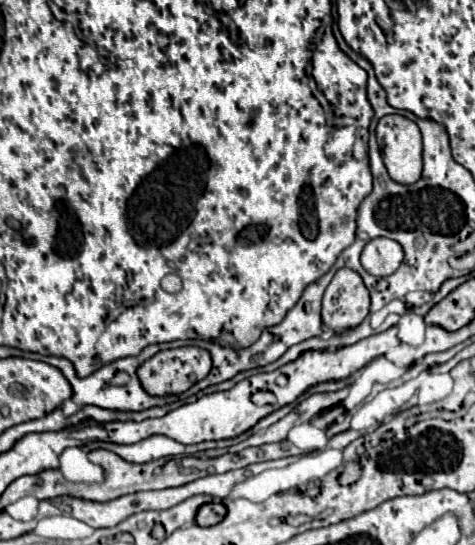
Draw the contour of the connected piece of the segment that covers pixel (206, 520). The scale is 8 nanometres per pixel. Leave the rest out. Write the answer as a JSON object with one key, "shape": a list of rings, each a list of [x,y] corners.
{"shape":[[[221,502],[219,504],[203,504],[195,516],[195,522],[199,526],[215,526],[225,518],[225,512],[227,510]]]}

